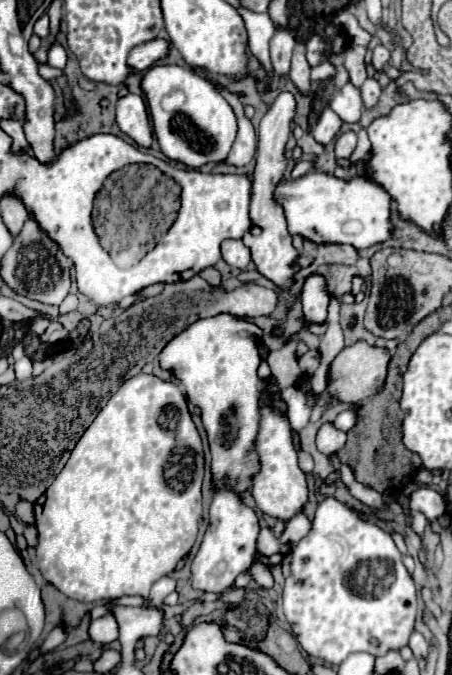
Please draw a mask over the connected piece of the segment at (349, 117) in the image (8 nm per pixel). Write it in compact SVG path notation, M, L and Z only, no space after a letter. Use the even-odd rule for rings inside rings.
M349 81L341 89L335 91L329 107L345 121L345 123L357 123L363 111L363 101L359 89Z

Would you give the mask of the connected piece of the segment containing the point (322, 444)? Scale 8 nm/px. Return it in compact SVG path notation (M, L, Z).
M325 423L319 433L317 433L317 449L323 453L323 455L333 455L337 453L343 445L345 445L345 439L347 435L339 429L335 429L331 423Z

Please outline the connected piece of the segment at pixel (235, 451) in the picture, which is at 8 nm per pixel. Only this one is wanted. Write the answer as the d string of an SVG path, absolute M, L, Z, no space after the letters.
M223 313L217 317L195 321L187 331L183 331L173 341L169 341L159 355L161 367L171 371L185 387L185 393L191 399L191 403L201 407L200 415L213 455L213 463L211 463L213 481L229 479L233 491L249 489L251 477L259 471L259 459L255 453L255 437L259 431L259 395L261 395L259 375L257 375L257 367L261 363L259 349L257 349L259 335L263 335L263 331L257 325L249 323L247 319L239 319Z

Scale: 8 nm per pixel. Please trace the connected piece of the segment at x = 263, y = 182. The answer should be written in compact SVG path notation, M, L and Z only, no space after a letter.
M281 91L277 95L277 99L273 101L273 105L269 107L269 111L263 115L261 123L259 123L259 145L257 145L257 167L253 173L253 193L251 193L251 217L253 223L261 227L259 235L251 235L247 233L243 237L243 243L251 249L251 259L257 267L257 271L271 281L275 287L281 289L281 293L287 293L293 285L295 285L295 273L301 269L297 265L299 259L299 251L293 247L291 243L291 233L287 231L287 223L285 223L285 215L281 205L275 201L275 187L277 183L283 179L283 171L285 171L285 143L291 135L291 121L295 117L295 107L297 101L293 97L293 93L289 91Z

